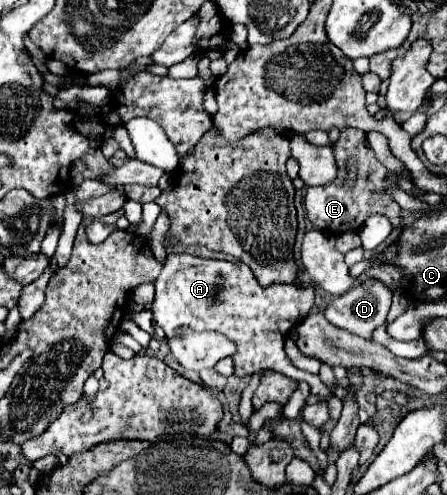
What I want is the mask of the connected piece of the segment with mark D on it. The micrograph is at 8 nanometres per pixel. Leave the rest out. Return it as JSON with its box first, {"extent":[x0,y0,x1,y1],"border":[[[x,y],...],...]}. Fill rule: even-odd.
{"extent":[325,281,393,341],"border":[[[373,281],[369,287],[355,285],[325,309],[325,319],[339,329],[371,341],[373,331],[386,324],[391,297],[393,289],[383,281]]]}

